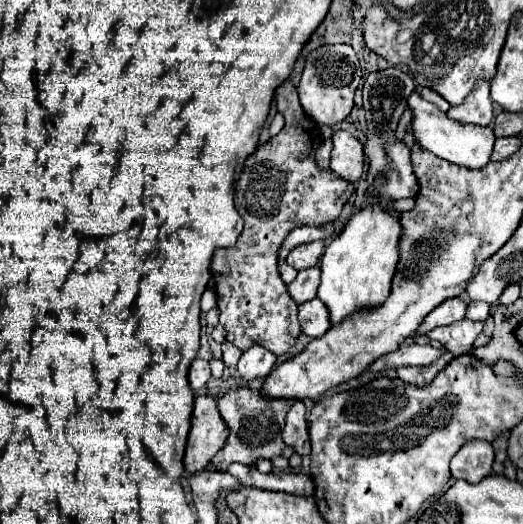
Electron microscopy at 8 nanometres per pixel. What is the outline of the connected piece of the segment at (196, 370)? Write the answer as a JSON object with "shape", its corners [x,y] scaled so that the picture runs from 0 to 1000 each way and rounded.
{"shape":[[[373,683],[365,691],[365,702],[361,702],[361,733],[369,744],[380,744],[396,733],[396,725],[403,721],[403,706],[400,706],[400,691],[396,687],[384,687],[384,683]]]}

